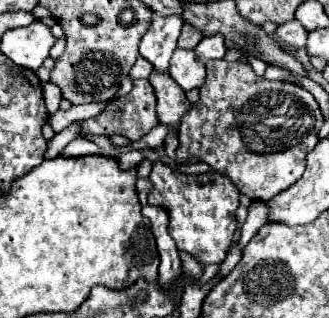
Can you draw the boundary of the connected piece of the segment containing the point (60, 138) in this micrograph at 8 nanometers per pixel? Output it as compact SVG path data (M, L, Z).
M74 122L61 132L55 134L48 142L48 149L44 154L45 159L53 159L59 156L61 151L70 143L70 141L77 138L79 129L78 122Z

